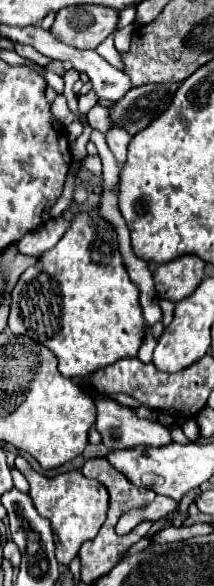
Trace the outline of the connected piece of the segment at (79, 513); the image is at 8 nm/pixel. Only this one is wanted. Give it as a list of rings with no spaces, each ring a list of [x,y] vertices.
[[[16,456],[16,468],[26,476],[28,484],[30,484],[30,498],[32,498],[38,514],[52,522],[58,562],[70,564],[72,558],[78,554],[80,546],[88,540],[94,540],[100,526],[106,520],[108,492],[106,492],[104,484],[100,484],[98,480],[86,478],[80,470],[70,470],[70,472],[58,474],[54,478],[48,478],[44,474],[36,472],[24,456]]]

